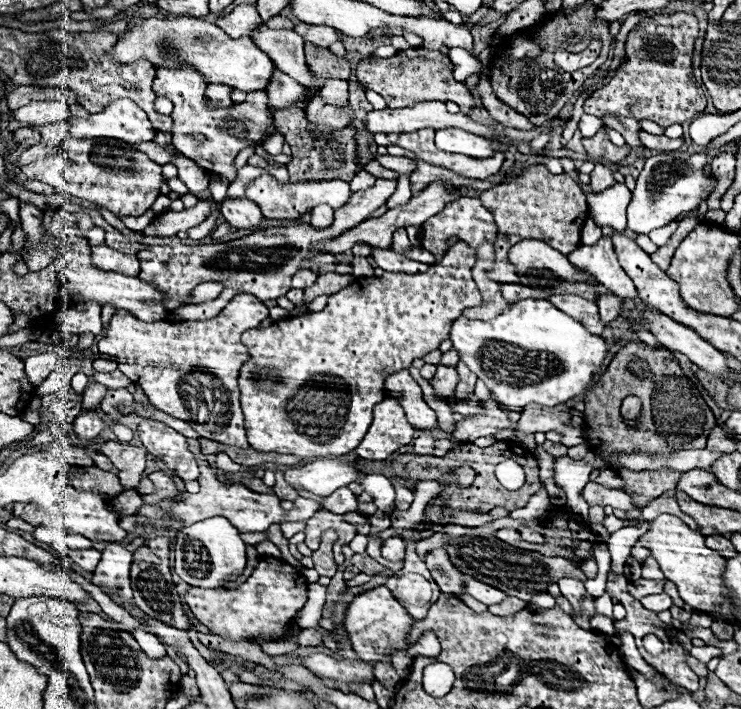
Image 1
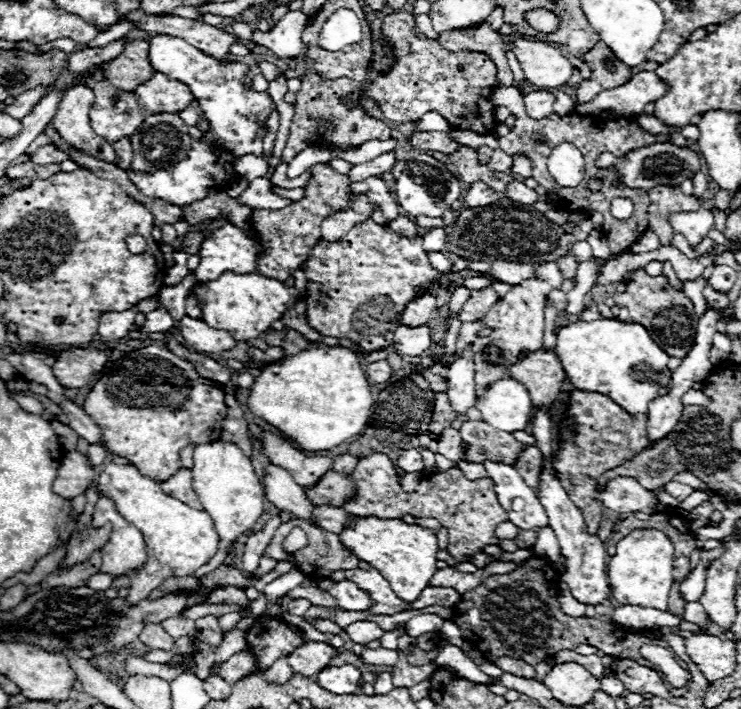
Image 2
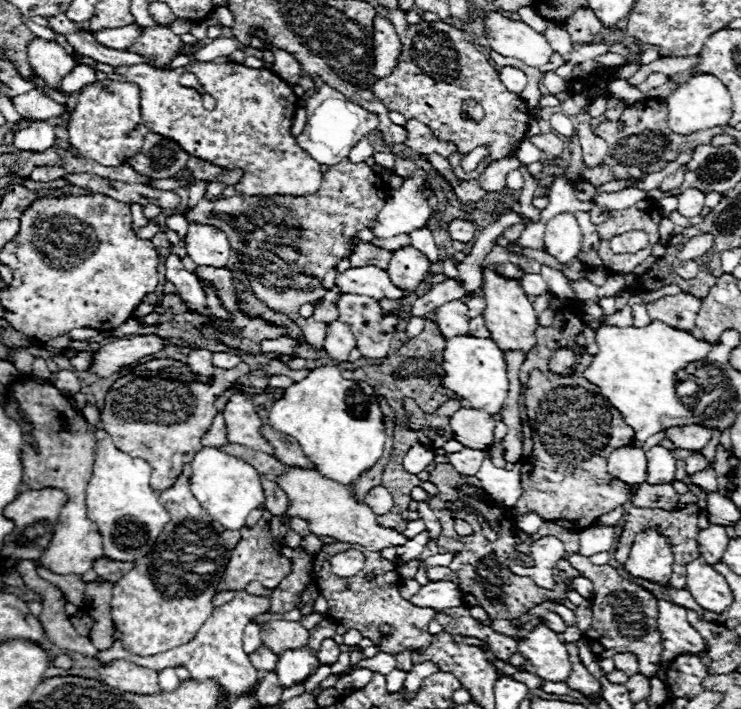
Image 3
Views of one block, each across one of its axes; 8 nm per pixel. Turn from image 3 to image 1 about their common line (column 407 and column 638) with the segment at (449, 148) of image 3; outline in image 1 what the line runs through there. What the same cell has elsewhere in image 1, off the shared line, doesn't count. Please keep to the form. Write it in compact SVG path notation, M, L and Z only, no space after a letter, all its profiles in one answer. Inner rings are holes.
M602 116L604 126L620 132L626 140L628 146L642 146L638 140L638 132L640 132L640 124L636 118L626 118L626 116Z

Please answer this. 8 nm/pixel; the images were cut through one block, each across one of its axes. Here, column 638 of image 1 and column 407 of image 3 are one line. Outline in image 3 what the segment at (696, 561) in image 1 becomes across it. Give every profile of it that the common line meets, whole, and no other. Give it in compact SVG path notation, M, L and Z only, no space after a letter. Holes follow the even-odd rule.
M290 468L290 472L286 472L282 478L276 478L276 482L288 494L288 514L302 516L310 524L312 534L316 536L330 536L338 542L360 544L370 552L380 552L388 546L404 546L408 542L408 538L402 532L394 532L392 528L380 526L370 506L356 502L348 486L334 482L316 470Z

